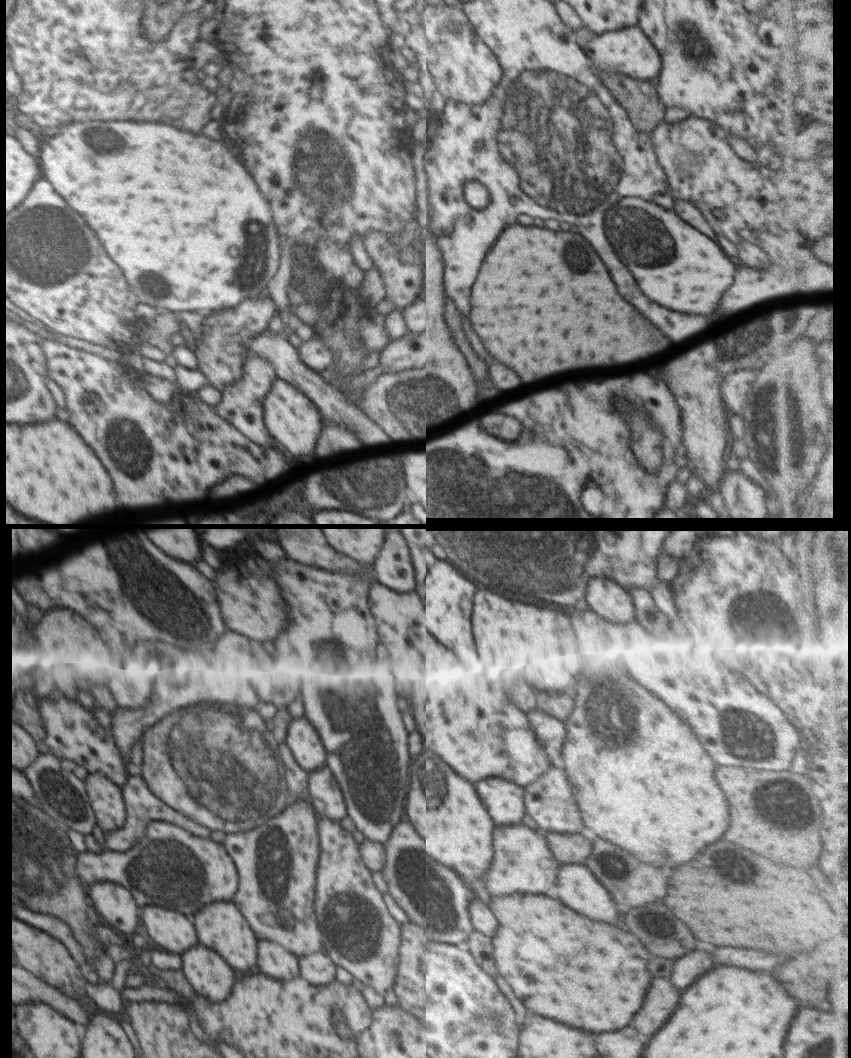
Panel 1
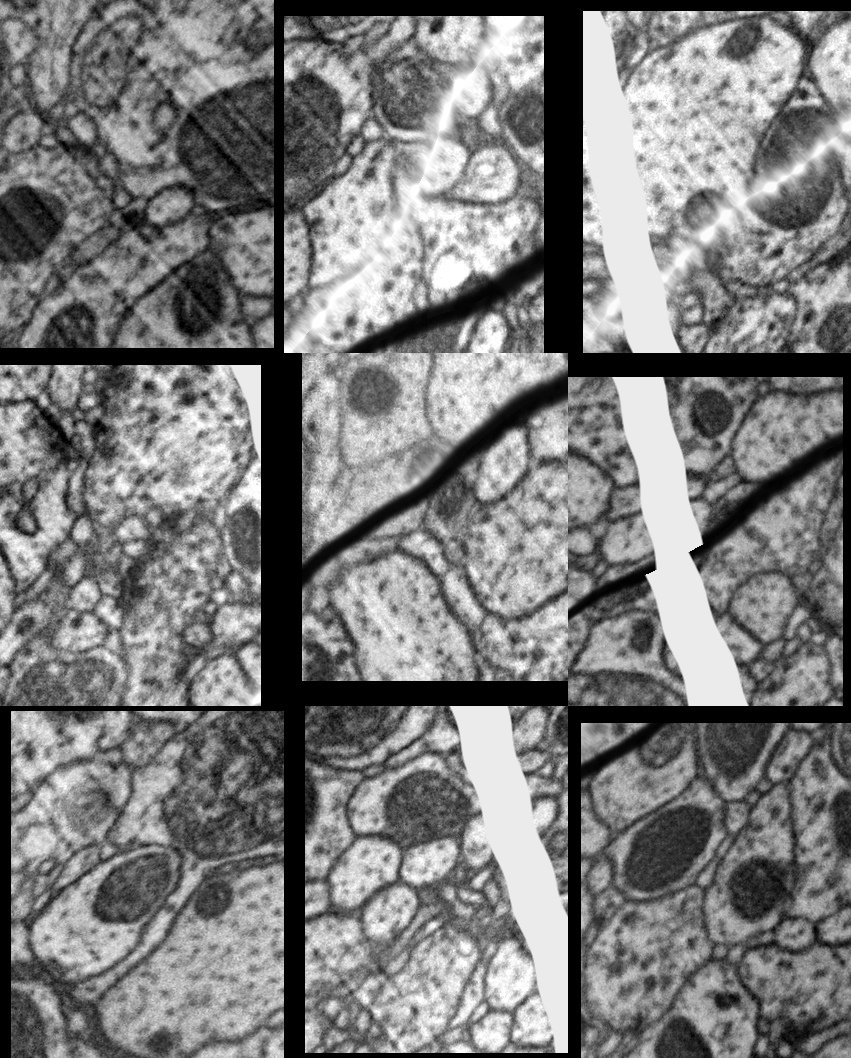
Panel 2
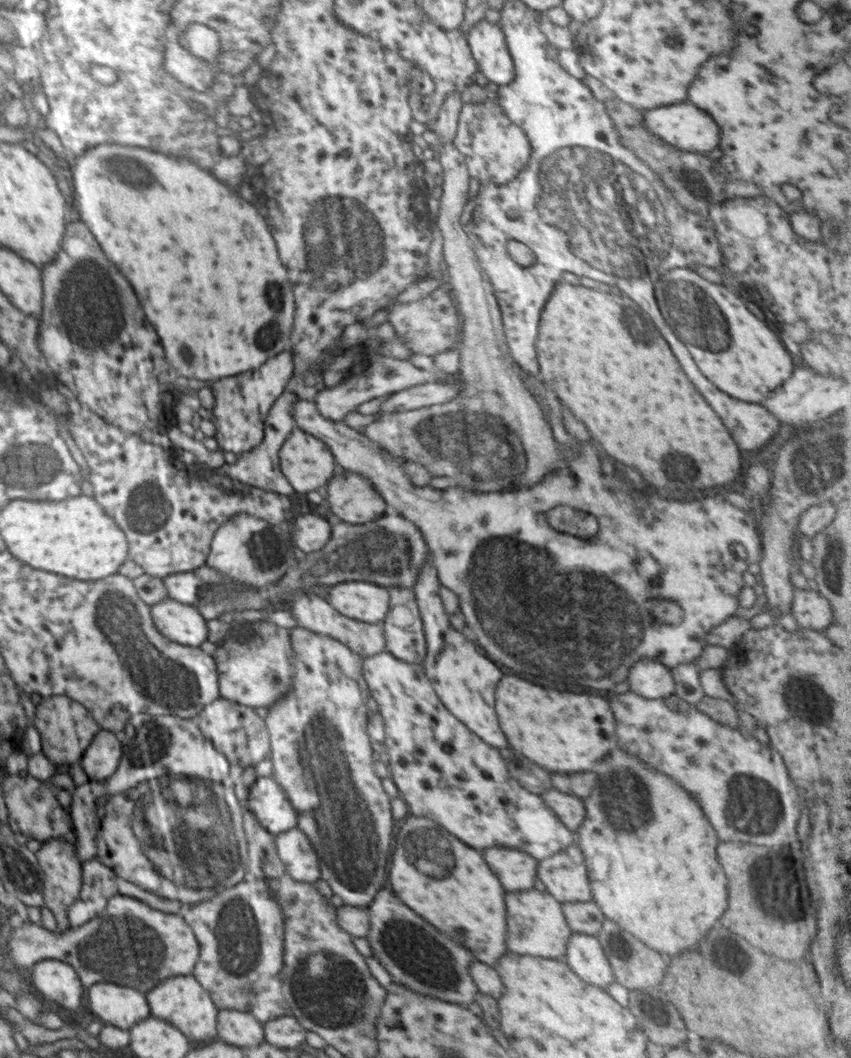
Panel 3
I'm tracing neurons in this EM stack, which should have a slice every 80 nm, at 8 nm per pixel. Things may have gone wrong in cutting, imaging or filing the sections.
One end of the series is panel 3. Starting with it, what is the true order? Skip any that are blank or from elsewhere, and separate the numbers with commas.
3, 1, 2

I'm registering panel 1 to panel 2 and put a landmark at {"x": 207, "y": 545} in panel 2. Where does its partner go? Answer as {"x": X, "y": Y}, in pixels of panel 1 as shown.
{"x": 294, "y": 259}

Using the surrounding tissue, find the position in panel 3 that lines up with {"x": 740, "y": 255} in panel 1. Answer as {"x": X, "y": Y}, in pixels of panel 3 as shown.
{"x": 799, "y": 351}

